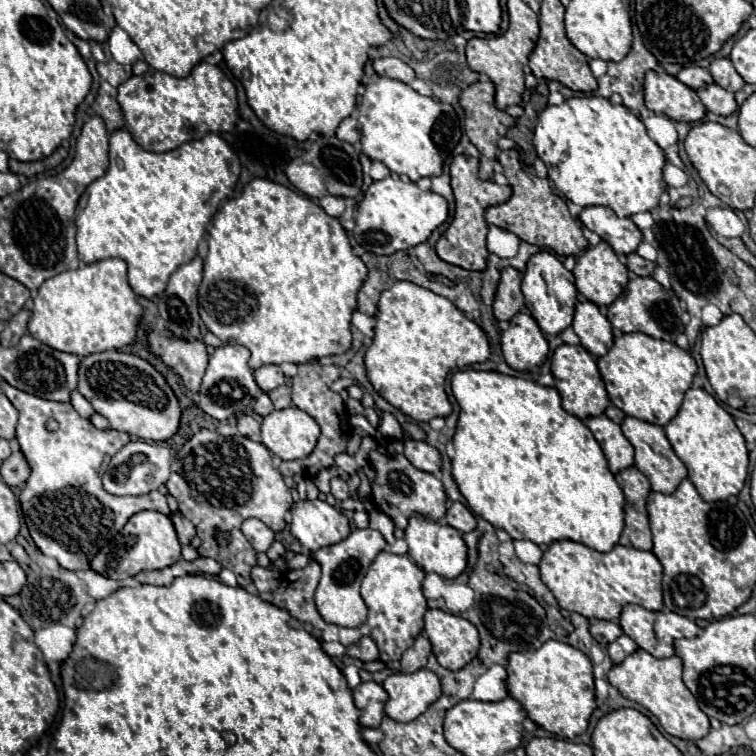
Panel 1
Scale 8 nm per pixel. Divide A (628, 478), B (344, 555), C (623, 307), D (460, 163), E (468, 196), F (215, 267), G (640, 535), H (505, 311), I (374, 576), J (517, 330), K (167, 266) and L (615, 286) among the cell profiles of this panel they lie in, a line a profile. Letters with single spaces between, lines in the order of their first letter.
A G
B
C
D E
F
H
I
J
K
L

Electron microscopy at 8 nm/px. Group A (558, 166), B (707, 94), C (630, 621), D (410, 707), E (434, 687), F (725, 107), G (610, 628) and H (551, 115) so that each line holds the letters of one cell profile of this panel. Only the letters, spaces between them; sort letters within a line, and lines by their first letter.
A H
B F
C
D E
G

